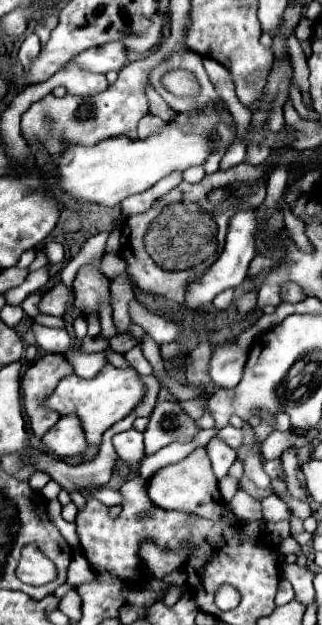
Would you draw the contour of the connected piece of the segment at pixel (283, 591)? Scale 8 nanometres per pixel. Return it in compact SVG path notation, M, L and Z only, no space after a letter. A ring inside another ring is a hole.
M281 581L281 583L279 583L277 597L275 597L275 603L277 603L277 605L285 605L285 603L289 603L291 599L293 599L293 589L291 589L291 585L289 585L287 581Z

